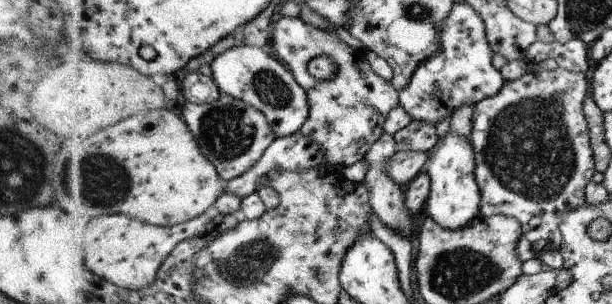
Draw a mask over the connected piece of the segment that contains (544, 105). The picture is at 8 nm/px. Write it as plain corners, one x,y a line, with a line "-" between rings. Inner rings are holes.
532,66
518,79
512,81
506,79
505,86
492,97
483,99
474,105
474,115
472,115
472,129
469,139
472,141
474,151
476,152
476,180
480,185
481,191
481,216
490,217
490,215
512,216
521,222
521,228
524,231
524,237
530,241
537,257
540,258
543,253
548,251
560,250
564,241
561,235
561,225
565,214
572,207
585,204
585,189
588,183
592,181
594,175
594,157
592,157
592,148
589,139
589,129
583,111
584,99
588,95
588,81
584,73
570,73
565,68
559,67
551,71
536,71

